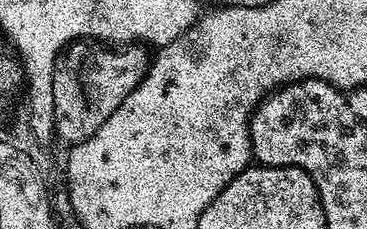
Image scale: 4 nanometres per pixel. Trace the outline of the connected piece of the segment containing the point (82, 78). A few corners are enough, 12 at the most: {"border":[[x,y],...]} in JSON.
{"border":[[72,45],[55,65],[54,134],[97,133],[147,76],[143,45]]}

